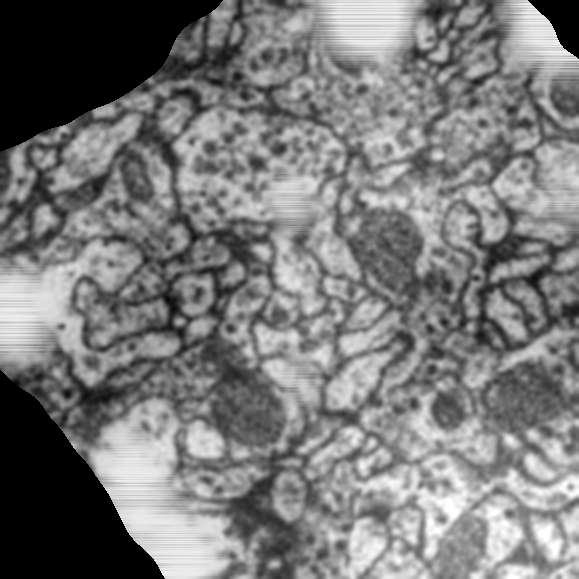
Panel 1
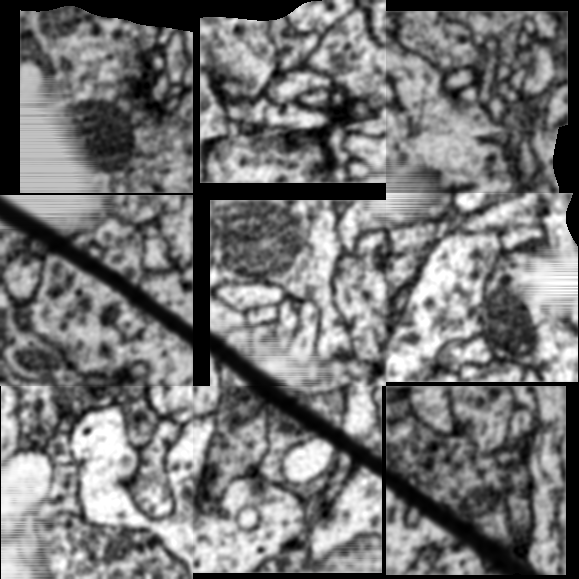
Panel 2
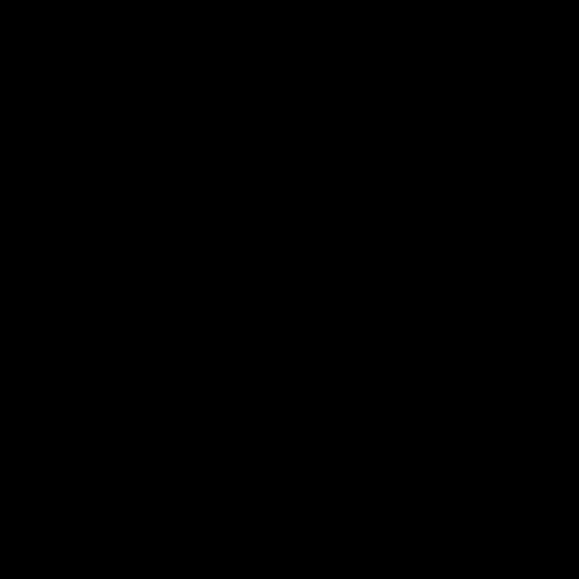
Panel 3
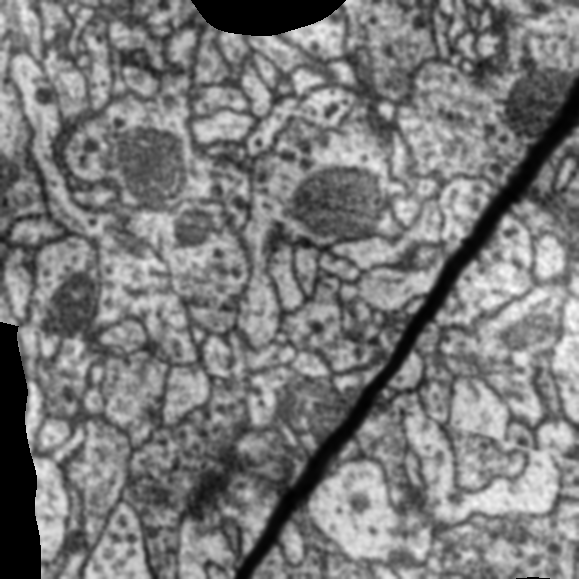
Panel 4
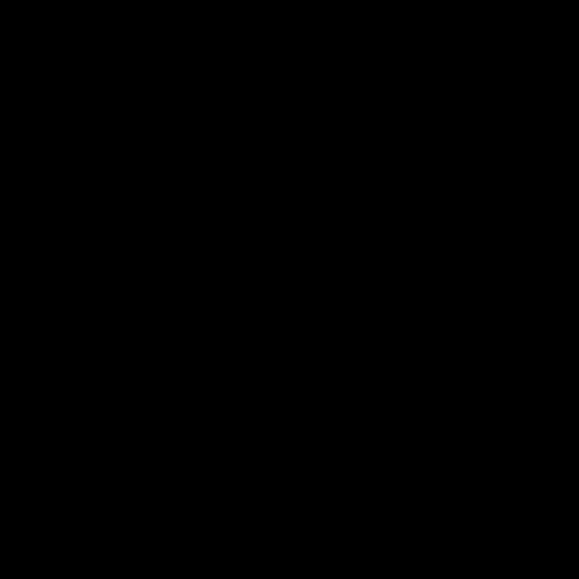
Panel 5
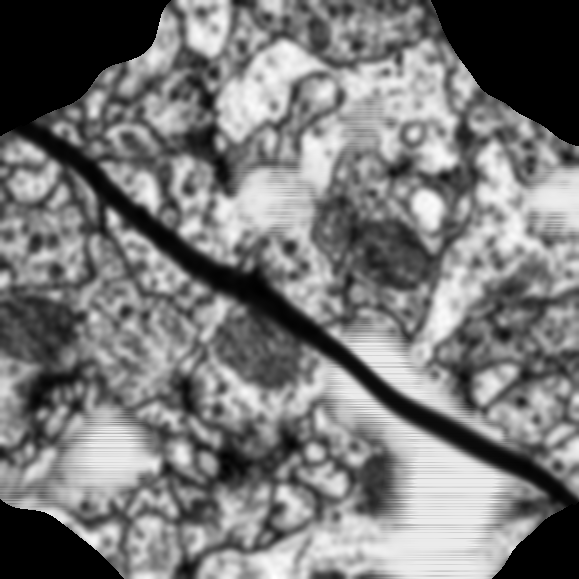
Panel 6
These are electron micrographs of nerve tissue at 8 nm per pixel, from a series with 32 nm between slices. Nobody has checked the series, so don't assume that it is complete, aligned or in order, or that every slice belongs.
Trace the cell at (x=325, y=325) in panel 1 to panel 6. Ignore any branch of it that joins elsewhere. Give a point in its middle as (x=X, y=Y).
(x=289, y=259)

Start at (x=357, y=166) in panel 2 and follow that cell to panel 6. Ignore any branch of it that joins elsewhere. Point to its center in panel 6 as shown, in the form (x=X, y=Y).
(x=314, y=450)

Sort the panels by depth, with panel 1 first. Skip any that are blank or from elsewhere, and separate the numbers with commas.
1, 4, 2, 6

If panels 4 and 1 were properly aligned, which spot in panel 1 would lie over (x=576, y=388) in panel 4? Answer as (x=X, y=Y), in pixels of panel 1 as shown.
(x=68, y=172)

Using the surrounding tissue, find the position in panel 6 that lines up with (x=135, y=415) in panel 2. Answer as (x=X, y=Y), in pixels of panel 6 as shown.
(x=253, y=148)

